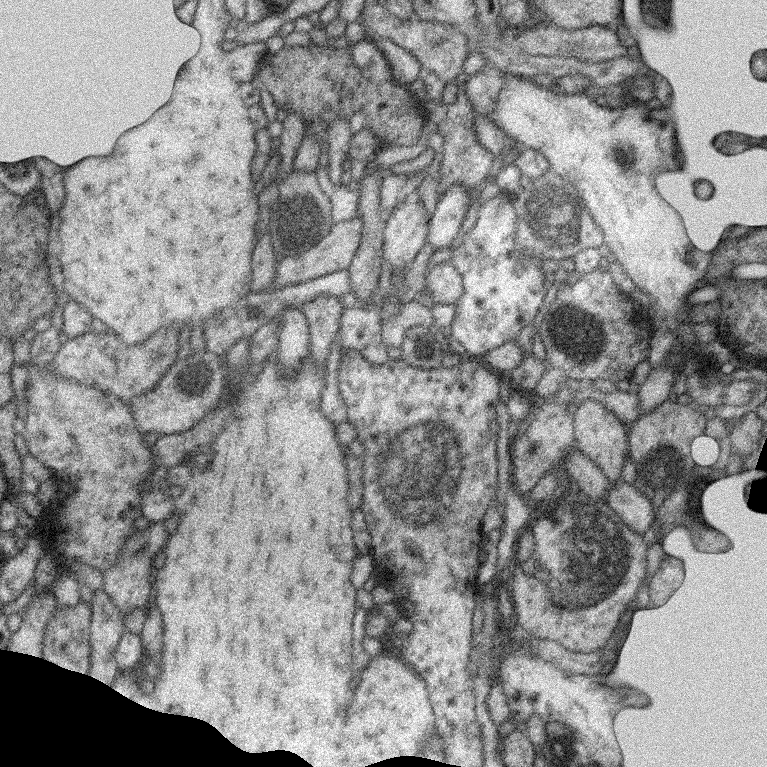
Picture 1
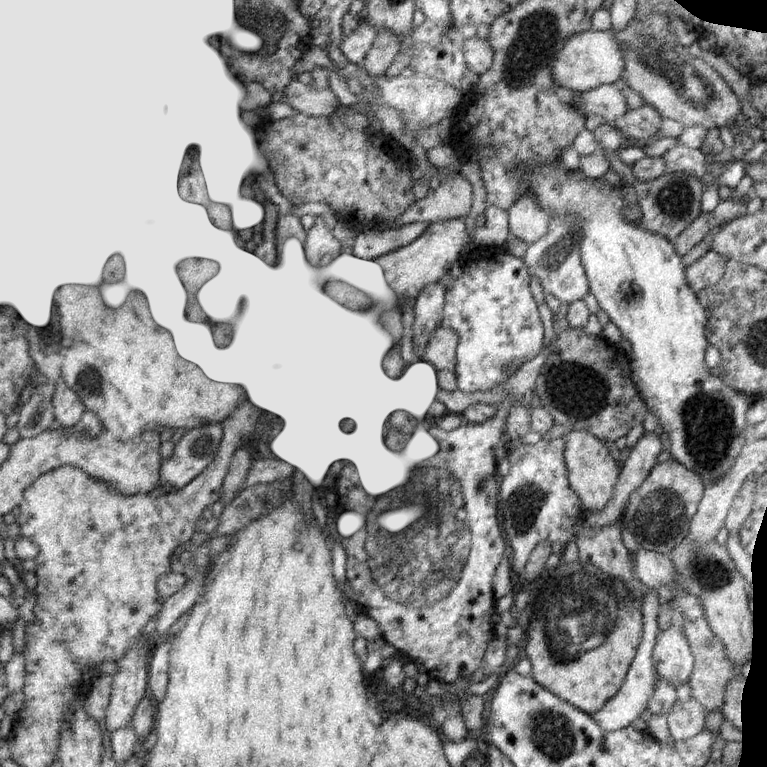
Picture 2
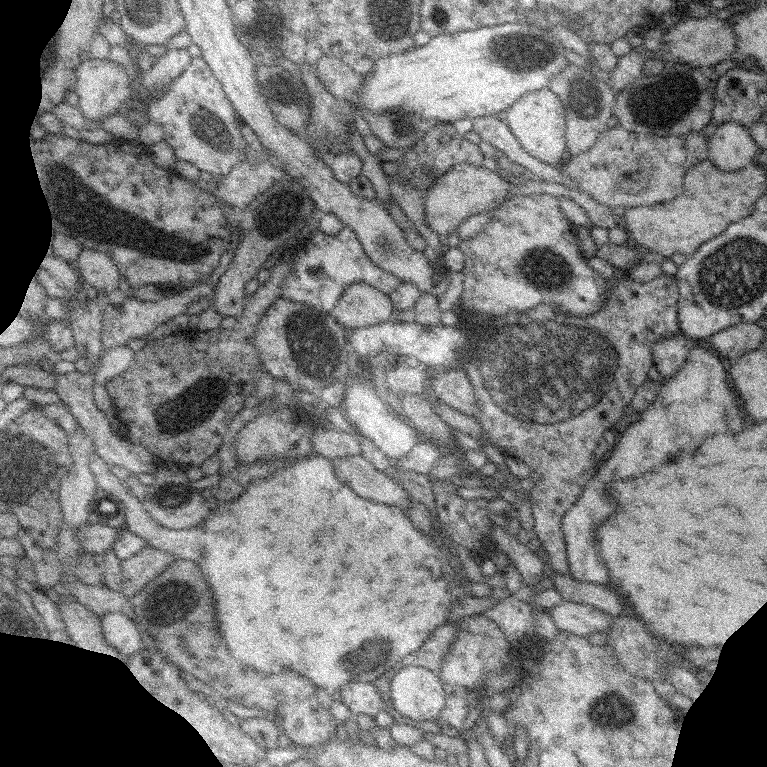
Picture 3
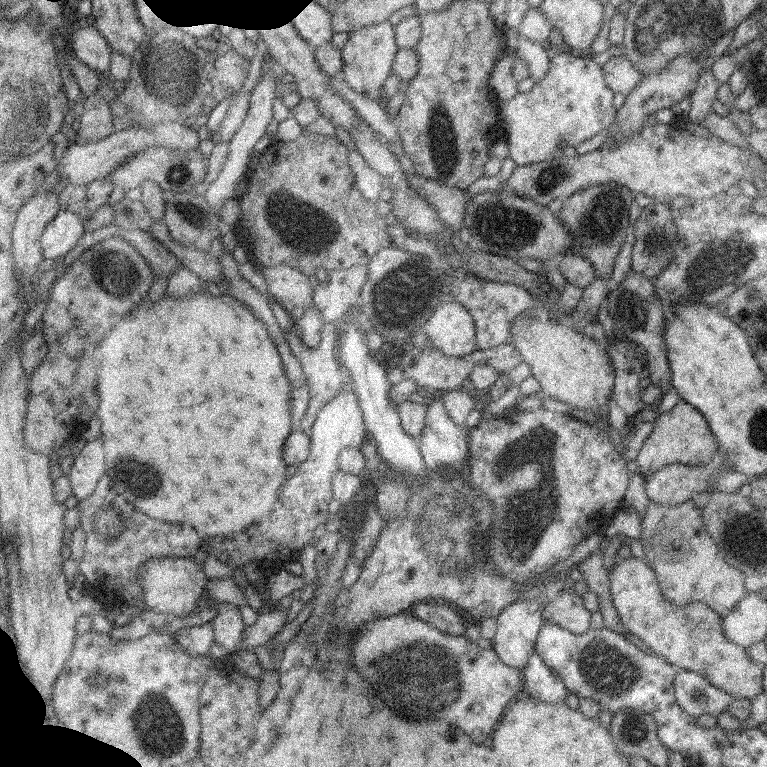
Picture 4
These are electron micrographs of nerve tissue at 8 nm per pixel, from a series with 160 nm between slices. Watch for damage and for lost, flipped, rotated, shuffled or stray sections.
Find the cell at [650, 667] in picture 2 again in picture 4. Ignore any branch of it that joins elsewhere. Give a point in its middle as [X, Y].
[754, 619]

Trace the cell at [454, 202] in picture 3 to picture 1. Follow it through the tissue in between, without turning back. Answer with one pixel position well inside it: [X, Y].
[600, 433]

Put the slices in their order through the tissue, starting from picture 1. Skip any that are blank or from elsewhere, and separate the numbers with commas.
1, 2, 3, 4

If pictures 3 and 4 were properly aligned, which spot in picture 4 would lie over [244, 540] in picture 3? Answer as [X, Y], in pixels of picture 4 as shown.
[187, 310]

